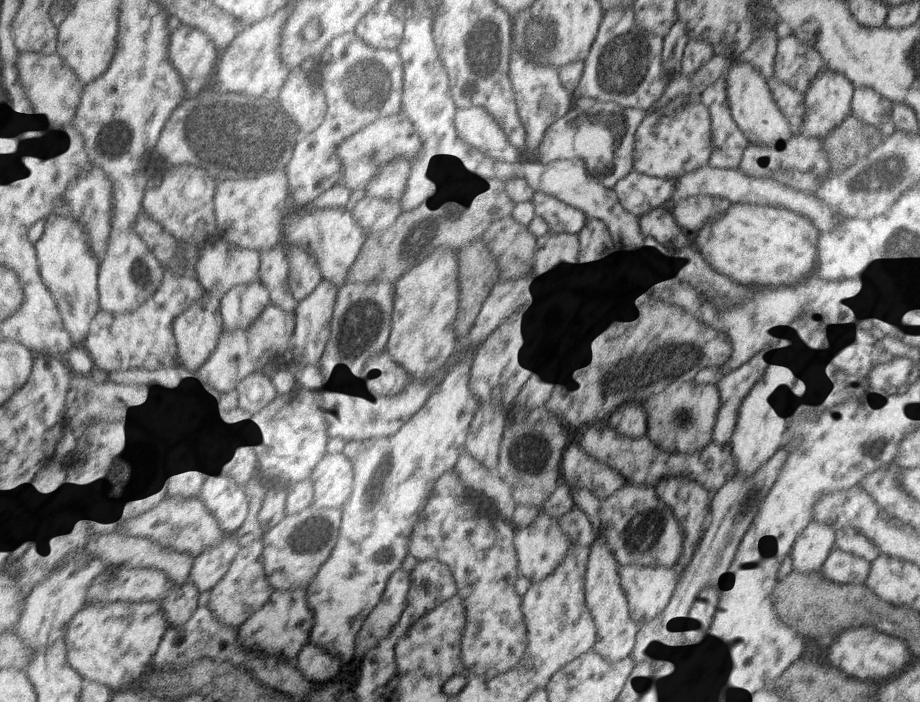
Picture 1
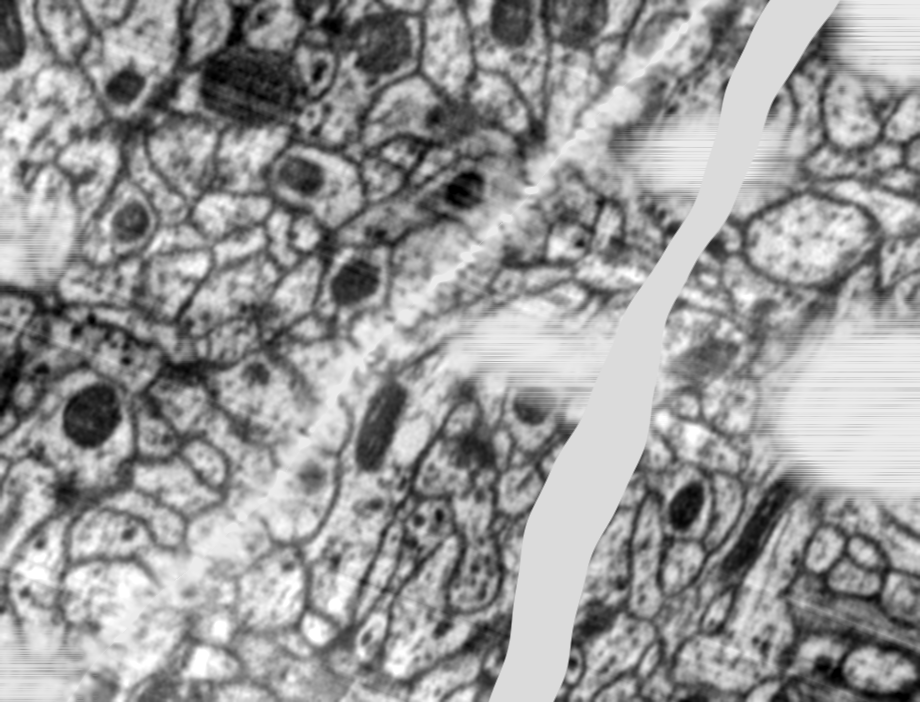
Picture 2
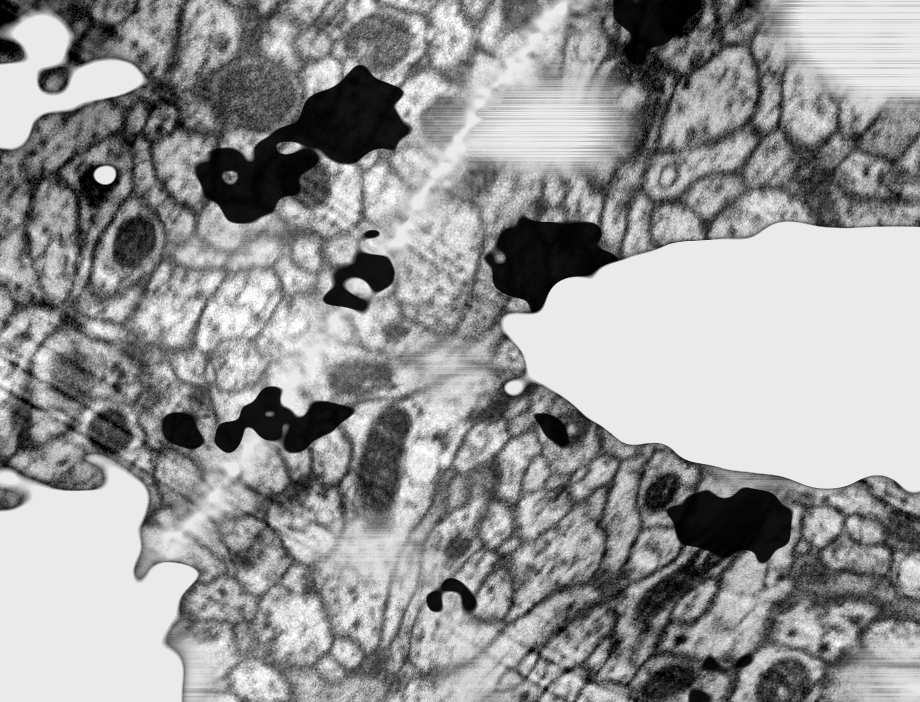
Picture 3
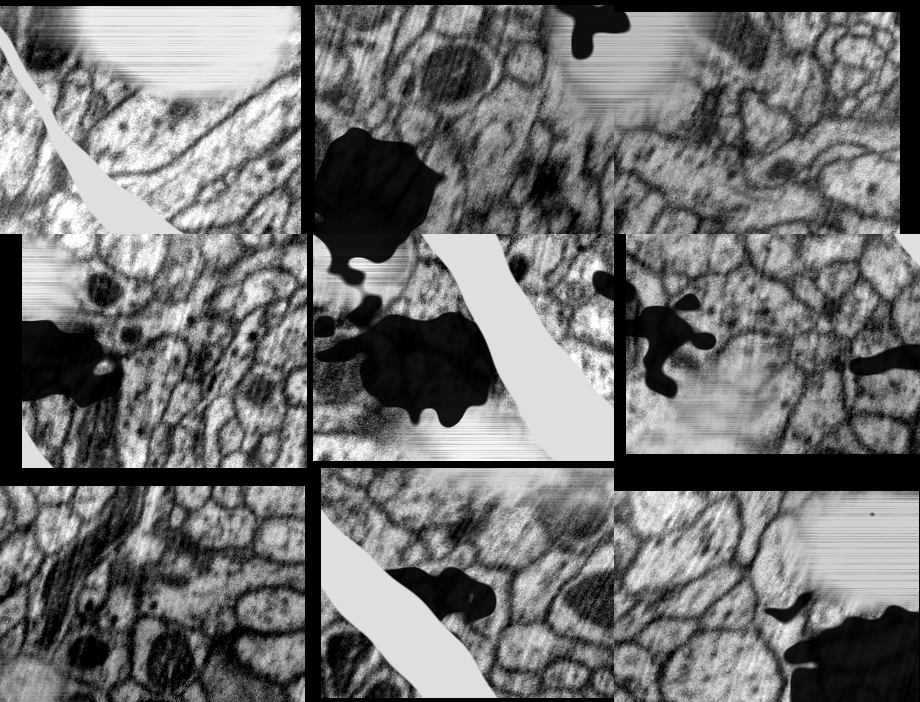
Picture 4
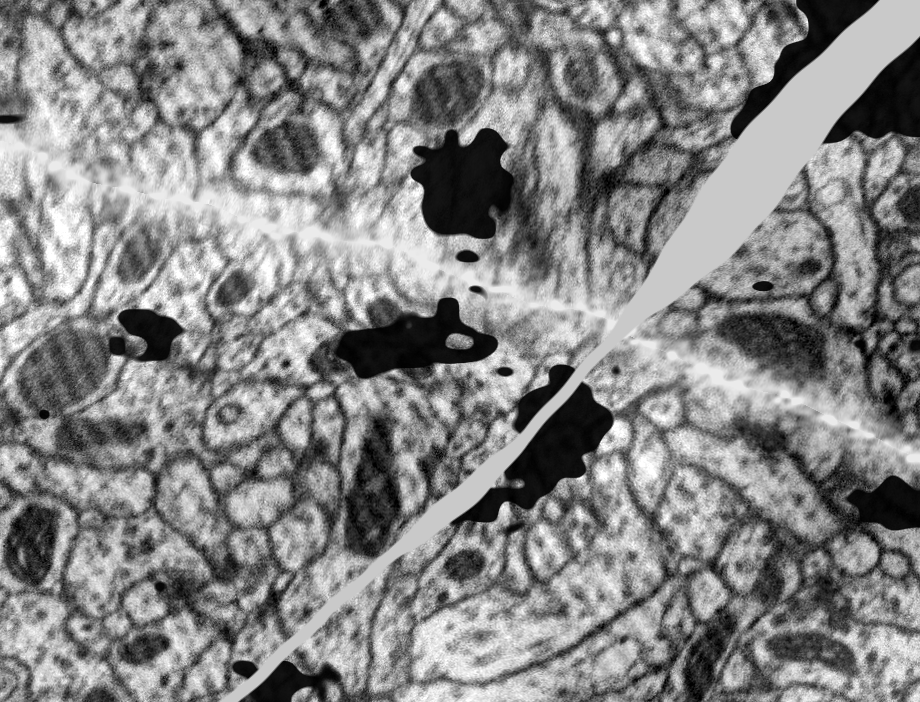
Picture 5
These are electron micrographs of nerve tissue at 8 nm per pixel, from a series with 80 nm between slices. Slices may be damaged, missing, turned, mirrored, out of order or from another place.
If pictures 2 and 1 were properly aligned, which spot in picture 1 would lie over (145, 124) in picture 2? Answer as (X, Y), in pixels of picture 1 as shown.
(138, 176)

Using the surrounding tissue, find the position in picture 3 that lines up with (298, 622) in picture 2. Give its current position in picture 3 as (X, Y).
(329, 637)

